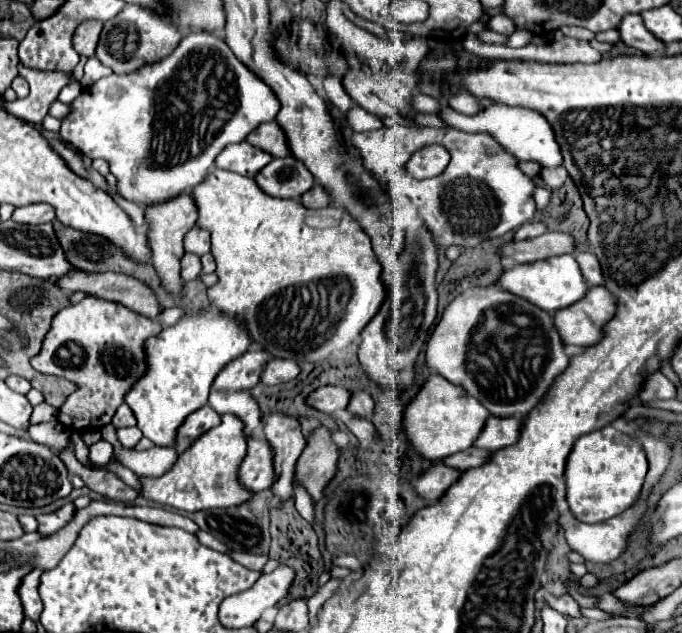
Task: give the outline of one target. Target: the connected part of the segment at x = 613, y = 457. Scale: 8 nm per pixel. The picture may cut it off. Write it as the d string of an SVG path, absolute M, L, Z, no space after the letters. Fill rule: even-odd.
M605 426L601 430L581 436L569 454L565 468L567 504L571 508L571 514L577 520L589 524L605 522L613 516L619 516L637 502L645 482L645 474L645 450L637 440L633 440L625 432L613 426Z

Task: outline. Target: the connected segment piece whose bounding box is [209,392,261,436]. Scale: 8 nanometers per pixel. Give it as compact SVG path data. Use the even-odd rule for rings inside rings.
M211 392L209 404L219 414L233 414L233 416L241 418L241 422L245 424L247 436L255 434L261 424L259 406L249 396L249 392Z

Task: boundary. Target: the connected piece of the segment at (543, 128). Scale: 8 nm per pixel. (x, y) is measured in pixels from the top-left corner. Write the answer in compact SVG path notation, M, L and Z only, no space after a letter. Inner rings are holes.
M493 104L483 108L479 114L475 116L465 116L455 112L453 108L445 108L441 112L441 118L457 128L457 130L465 130L465 132L485 132L489 136L493 136L509 154L513 154L517 160L531 160L541 164L543 168L557 168L563 164L561 152L559 152L559 144L555 142L555 134L551 130L551 126L547 124L547 120L529 108L521 108L521 106L503 106L503 104Z

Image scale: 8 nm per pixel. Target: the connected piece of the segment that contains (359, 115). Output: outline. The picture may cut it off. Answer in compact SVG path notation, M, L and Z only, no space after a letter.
M363 108L351 110L349 116L347 116L347 120L349 120L349 124L351 124L351 128L355 132L369 132L369 130L377 130L377 128L385 126L385 122L381 118L365 112Z

